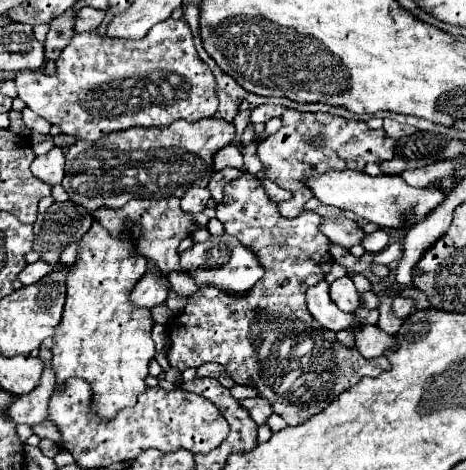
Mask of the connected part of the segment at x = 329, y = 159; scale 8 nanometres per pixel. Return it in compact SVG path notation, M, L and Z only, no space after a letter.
M285 109L281 121L281 129L259 143L257 157L263 163L263 175L293 193L289 201L279 203L279 213L285 217L297 217L305 203L313 197L305 183L311 175L321 175L335 169L365 171L367 163L381 165L395 155L395 139L387 137L383 129L369 129L363 121L343 119L329 113L301 113L295 109Z

